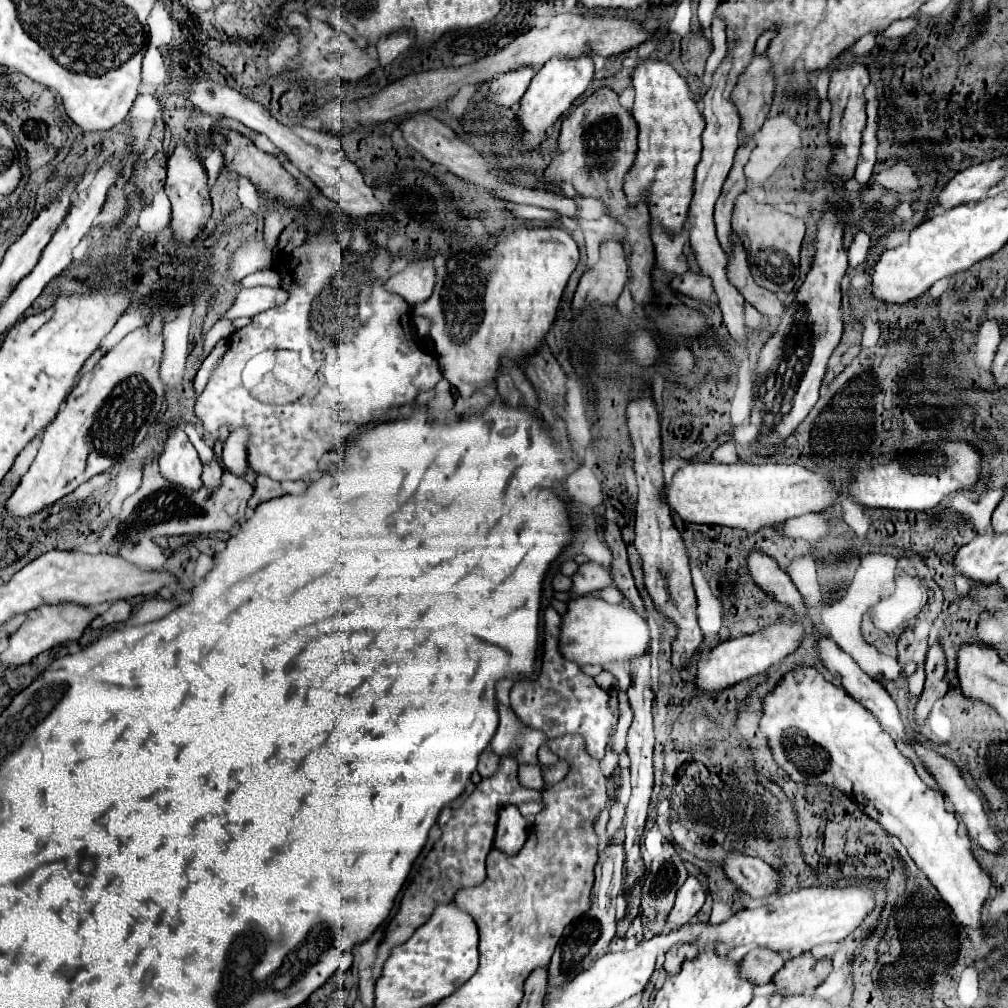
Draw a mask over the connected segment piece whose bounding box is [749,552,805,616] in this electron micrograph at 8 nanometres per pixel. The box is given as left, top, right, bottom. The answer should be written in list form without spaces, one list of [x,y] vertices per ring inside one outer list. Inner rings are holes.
[[[753,552],[749,556],[749,570],[751,570],[753,580],[767,594],[771,594],[781,604],[793,606],[797,614],[805,616],[805,606],[803,606],[803,598],[801,598],[799,590],[795,588],[791,578],[777,566],[777,562],[773,558],[769,558],[763,552]]]

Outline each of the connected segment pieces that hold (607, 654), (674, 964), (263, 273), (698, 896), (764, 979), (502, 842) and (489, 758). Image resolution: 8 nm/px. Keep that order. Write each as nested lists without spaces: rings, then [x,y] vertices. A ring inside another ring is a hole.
[[[581,596],[569,604],[569,612],[563,618],[561,626],[561,652],[567,660],[583,666],[583,664],[599,664],[605,666],[609,662],[629,664],[631,660],[647,654],[651,648],[653,634],[649,630],[649,622],[637,614],[631,604],[623,602],[619,606],[611,606],[595,596]]]
[[[677,944],[677,946],[673,946],[673,948],[665,954],[665,956],[667,956],[667,960],[665,960],[665,970],[667,970],[667,972],[679,972],[683,960],[693,960],[693,958],[697,956],[697,952],[699,952],[699,948],[697,948],[695,944]]]
[[[265,268],[265,270],[259,270],[251,276],[245,276],[241,280],[241,286],[243,288],[253,288],[253,286],[273,286],[273,288],[279,288],[279,274],[273,270],[273,268]]]
[[[689,876],[677,892],[677,900],[675,900],[675,906],[669,914],[669,922],[677,924],[677,926],[687,924],[689,918],[701,910],[703,902],[705,902],[703,886],[699,884],[699,880],[695,876]]]
[[[755,948],[743,958],[741,972],[755,984],[771,984],[775,972],[779,972],[783,966],[785,958],[779,952],[769,948]]]
[[[503,806],[499,810],[497,834],[495,834],[495,850],[515,856],[527,840],[527,820],[519,814],[517,806]]]
[[[487,748],[481,756],[479,756],[479,774],[481,774],[481,778],[491,778],[497,770],[499,770],[499,762],[501,762],[501,758],[499,756],[495,756],[493,752],[491,752],[491,748]]]

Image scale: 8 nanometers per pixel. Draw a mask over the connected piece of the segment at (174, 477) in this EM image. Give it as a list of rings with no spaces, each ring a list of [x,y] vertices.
[[[181,426],[169,430],[169,438],[159,454],[159,468],[167,480],[173,484],[183,484],[183,488],[197,490],[203,484],[201,460]]]

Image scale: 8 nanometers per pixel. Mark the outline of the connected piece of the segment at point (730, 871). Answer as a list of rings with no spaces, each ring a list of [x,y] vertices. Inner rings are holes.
[[[733,852],[733,856],[727,858],[723,866],[727,876],[751,898],[769,898],[779,892],[779,872],[761,858]]]

